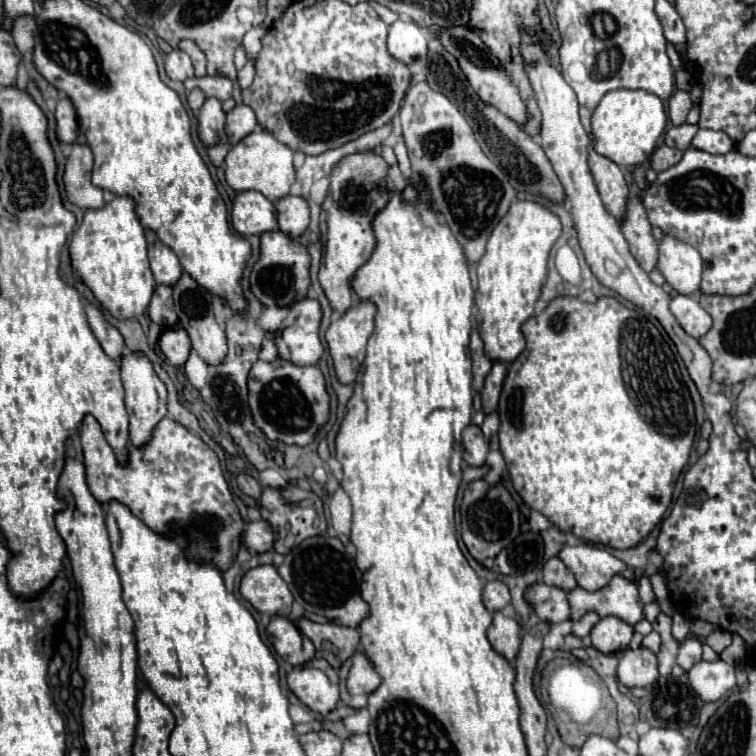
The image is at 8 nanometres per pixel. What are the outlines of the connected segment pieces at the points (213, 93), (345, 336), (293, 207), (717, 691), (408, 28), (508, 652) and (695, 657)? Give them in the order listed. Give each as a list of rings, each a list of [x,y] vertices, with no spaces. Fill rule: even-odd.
[[[205,75],[205,77],[201,77],[201,79],[191,77],[191,79],[187,79],[183,85],[185,85],[187,91],[191,91],[191,89],[197,87],[197,89],[203,91],[205,97],[215,97],[215,99],[219,99],[219,101],[229,99],[229,97],[231,97],[231,91],[233,91],[231,79],[221,77],[221,75],[215,75],[215,77]]]
[[[361,301],[355,307],[351,307],[347,313],[343,313],[339,319],[335,319],[325,333],[327,347],[329,347],[329,353],[331,353],[331,359],[333,359],[333,367],[335,367],[335,375],[339,379],[339,383],[343,383],[343,385],[355,383],[355,377],[357,377],[361,363],[365,359],[367,339],[371,337],[373,327],[375,327],[373,315],[375,315],[375,305],[369,303],[369,301]]]
[[[287,195],[275,203],[279,229],[291,239],[299,239],[309,225],[309,205],[303,197]]]
[[[701,661],[689,671],[689,685],[703,701],[717,701],[735,687],[735,667],[719,661]]]
[[[397,19],[389,27],[387,49],[395,59],[401,59],[405,63],[415,57],[427,57],[427,35],[417,23]]]
[[[503,613],[493,615],[493,623],[487,631],[487,639],[493,645],[493,649],[503,655],[509,663],[515,661],[519,645],[521,645],[521,633],[519,625],[513,617],[507,617]]]
[[[687,637],[687,639],[679,645],[677,665],[683,667],[685,671],[689,671],[695,663],[701,661],[701,651],[703,651],[703,643],[701,643],[697,637]]]

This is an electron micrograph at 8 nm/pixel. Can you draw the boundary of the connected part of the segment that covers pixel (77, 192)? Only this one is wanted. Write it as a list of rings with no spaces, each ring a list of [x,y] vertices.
[[[73,145],[65,163],[63,183],[67,199],[83,209],[103,207],[103,191],[91,183],[93,155],[87,145]]]

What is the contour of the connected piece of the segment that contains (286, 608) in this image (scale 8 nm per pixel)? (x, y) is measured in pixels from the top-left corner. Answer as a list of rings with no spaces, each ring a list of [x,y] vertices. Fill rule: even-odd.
[[[259,565],[249,569],[241,579],[239,591],[241,597],[249,601],[259,613],[287,617],[291,611],[293,595],[273,565]]]

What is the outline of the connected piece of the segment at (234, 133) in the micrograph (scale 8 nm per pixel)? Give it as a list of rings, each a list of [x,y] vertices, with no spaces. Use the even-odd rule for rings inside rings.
[[[235,105],[227,113],[225,131],[227,131],[227,139],[231,145],[239,143],[239,139],[243,139],[245,135],[249,135],[255,129],[257,129],[257,119],[255,119],[255,113],[251,111],[251,107]]]

